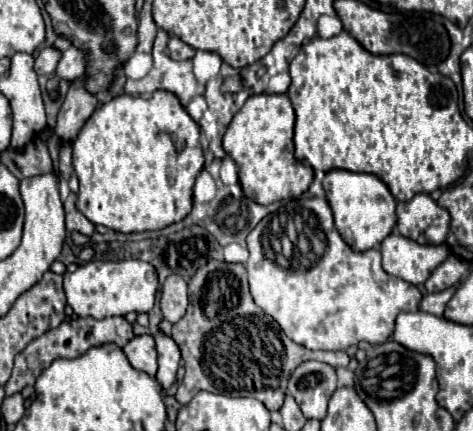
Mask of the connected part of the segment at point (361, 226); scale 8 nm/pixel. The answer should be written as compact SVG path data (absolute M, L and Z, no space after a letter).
M330 170L322 180L326 200L332 208L336 228L344 242L358 252L378 248L396 226L396 200L388 186L374 174L356 174L348 170Z

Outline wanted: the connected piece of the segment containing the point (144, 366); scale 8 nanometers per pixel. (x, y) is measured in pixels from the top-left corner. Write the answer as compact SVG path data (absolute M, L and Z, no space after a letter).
M150 334L134 336L122 350L128 356L128 362L132 364L132 368L146 372L148 376L156 376L156 368L158 368L156 346L154 346L154 338Z

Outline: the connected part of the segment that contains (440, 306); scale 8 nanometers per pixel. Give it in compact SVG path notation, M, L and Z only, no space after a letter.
M452 286L452 288L448 288L448 290L444 290L444 292L426 294L426 298L422 298L422 302L420 302L420 310L430 312L430 314L434 314L434 316L442 316L442 312L444 312L448 300L454 296L454 292L456 292L456 288Z

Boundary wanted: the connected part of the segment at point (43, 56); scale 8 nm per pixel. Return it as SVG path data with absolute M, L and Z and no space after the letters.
M44 48L44 50L40 50L40 54L38 54L36 60L34 60L34 70L36 70L36 74L38 74L38 76L42 76L42 74L50 76L50 74L54 74L54 70L56 70L56 60L60 60L60 52L58 52L58 50L54 50L54 48Z

